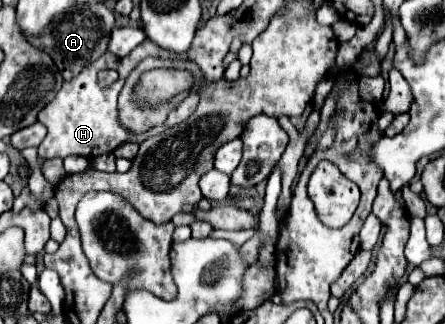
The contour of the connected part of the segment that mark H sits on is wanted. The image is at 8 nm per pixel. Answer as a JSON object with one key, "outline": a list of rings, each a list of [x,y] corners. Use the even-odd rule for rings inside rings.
{"outline":[[[144,39],[130,55],[126,57],[116,57],[112,55],[110,51],[104,53],[98,61],[90,63],[86,69],[82,69],[82,73],[70,81],[64,81],[62,89],[56,93],[56,97],[38,113],[38,119],[46,125],[48,129],[48,135],[46,139],[40,143],[38,147],[38,157],[40,159],[52,159],[52,157],[68,157],[68,155],[86,155],[86,157],[98,157],[102,153],[112,153],[116,147],[124,145],[124,143],[142,143],[146,141],[150,135],[158,135],[158,133],[164,133],[166,129],[186,121],[194,111],[196,111],[196,105],[198,105],[198,97],[186,97],[170,115],[168,115],[168,121],[164,125],[158,125],[158,127],[152,127],[150,131],[146,133],[130,133],[126,131],[120,123],[118,123],[118,109],[116,109],[116,99],[118,99],[118,93],[124,85],[124,79],[128,77],[128,73],[144,59],[144,57],[166,57],[166,59],[176,59],[178,53],[174,51],[168,51],[168,49],[162,49],[158,47],[152,39]],[[102,69],[114,69],[118,71],[120,79],[110,85],[108,89],[102,89],[98,85],[98,71]]]}

